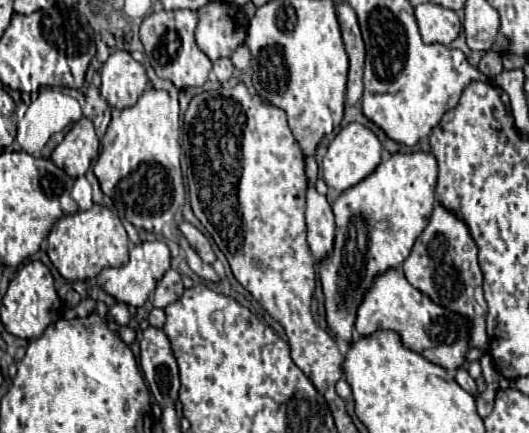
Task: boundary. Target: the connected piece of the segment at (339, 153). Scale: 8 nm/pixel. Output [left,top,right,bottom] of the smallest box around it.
[323,122,381,192]

